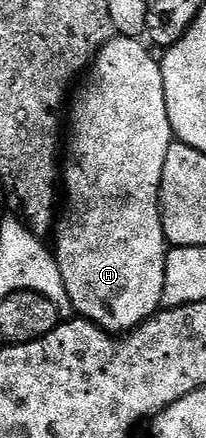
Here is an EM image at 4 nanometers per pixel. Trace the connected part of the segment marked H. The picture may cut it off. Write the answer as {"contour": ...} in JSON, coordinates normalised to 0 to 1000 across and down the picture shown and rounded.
{"contour":[[[563,80],[461,126],[461,135],[398,185],[398,192],[408,189],[403,203],[388,210],[379,203],[340,231],[335,301],[345,292],[345,322],[330,329],[320,322],[316,372],[296,384],[296,420],[316,432],[316,473],[282,495],[277,527],[262,532],[262,539],[272,537],[267,557],[257,555],[267,596],[296,616],[296,635],[316,642],[316,662],[335,662],[335,689],[364,701],[364,721],[451,735],[476,749],[500,749],[544,763],[631,763],[709,731],[728,731],[757,712],[777,710],[801,662],[801,598],[820,559],[791,532],[791,500],[772,477],[772,427],[801,388],[801,352],[820,352],[820,333],[840,326],[840,304],[820,279],[820,251],[801,242],[791,158],[777,139],[757,130],[752,137],[733,130],[738,112],[709,98],[694,103],[694,96],[675,87]]]}

